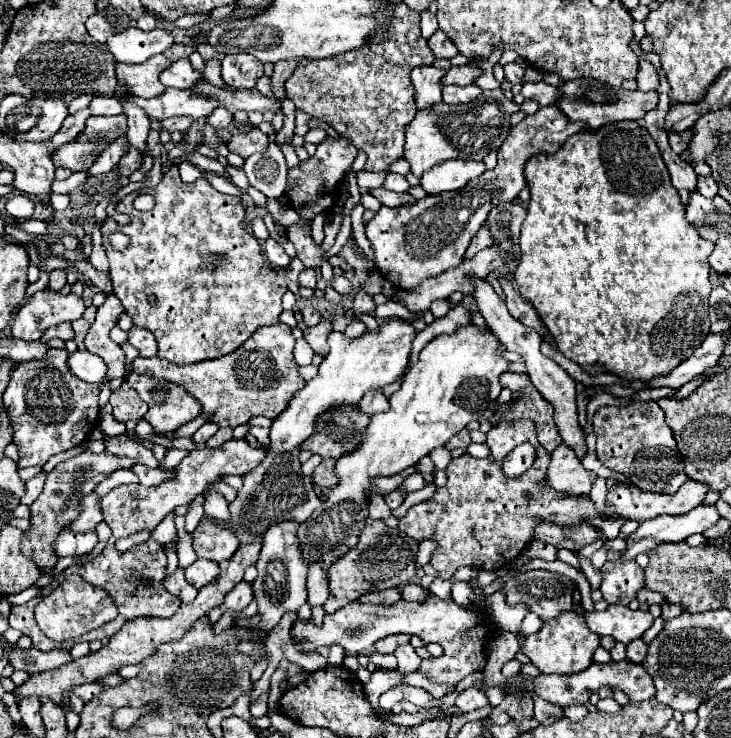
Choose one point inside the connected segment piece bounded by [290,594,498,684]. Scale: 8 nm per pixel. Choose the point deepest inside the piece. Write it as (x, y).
(460, 631)

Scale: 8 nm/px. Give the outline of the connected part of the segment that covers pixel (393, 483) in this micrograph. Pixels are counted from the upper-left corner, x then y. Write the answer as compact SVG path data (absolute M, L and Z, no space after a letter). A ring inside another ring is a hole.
M414 467L407 468L406 470L400 472L399 474L394 474L394 476L380 476L380 478L372 478L370 484L380 492L380 494L386 494L386 492L392 492L396 490L396 486L400 486L400 482L404 478L408 478L411 474L415 473L416 469Z

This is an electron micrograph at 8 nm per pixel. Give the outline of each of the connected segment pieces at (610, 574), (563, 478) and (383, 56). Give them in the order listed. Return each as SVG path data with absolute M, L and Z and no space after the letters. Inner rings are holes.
M606 562L602 568L604 584L602 594L608 604L624 604L628 606L630 600L636 598L638 590L644 586L644 570L632 562Z
M562 444L552 452L546 480L552 490L564 496L586 496L596 480L596 474L584 470L576 454Z
M404 2L392 4L392 26L376 30L372 44L368 42L360 50L324 60L300 62L300 108L310 112L310 106L320 100L320 120L326 120L336 132L368 154L364 170L380 172L402 158L404 126L416 114L410 72L416 66L430 66L432 62L434 54L420 36L420 14Z

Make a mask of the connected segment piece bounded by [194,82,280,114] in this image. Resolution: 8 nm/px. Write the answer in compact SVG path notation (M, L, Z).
M200 82L198 86L194 86L196 92L204 94L204 96L210 96L210 98L216 98L220 100L220 106L224 106L228 112L236 112L236 110L246 110L246 112L274 112L278 114L280 112L280 106L262 96L258 90L238 90L238 92L230 92L230 90L222 90L222 88L216 88L208 82Z

